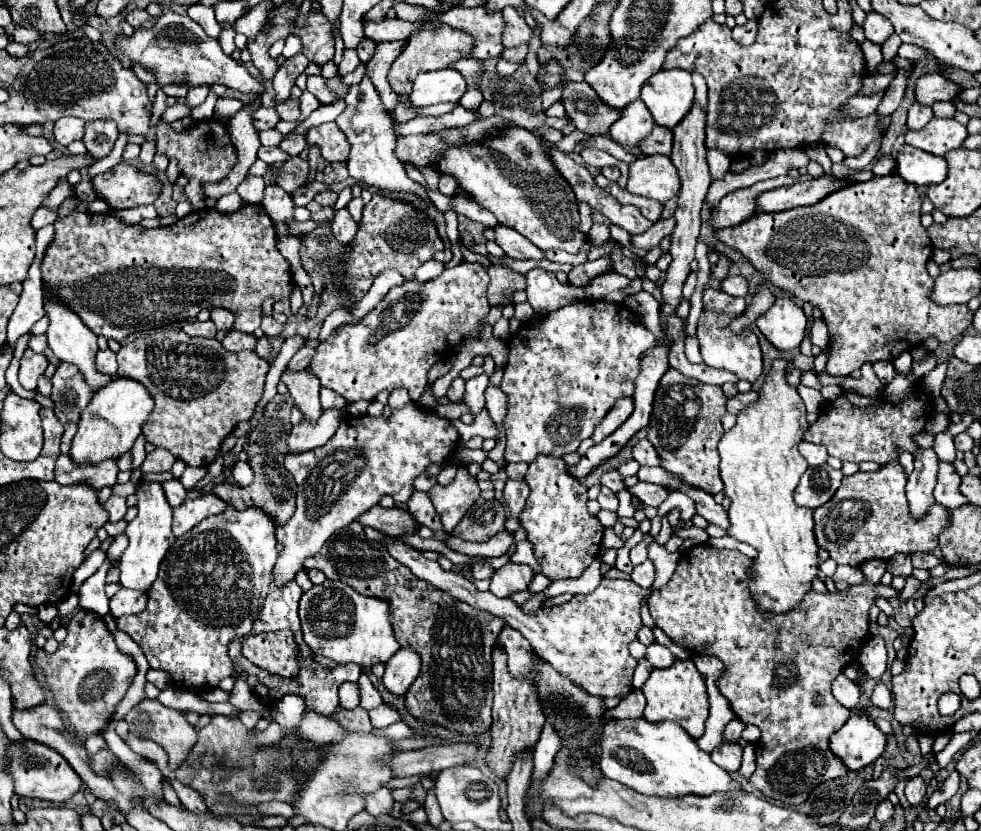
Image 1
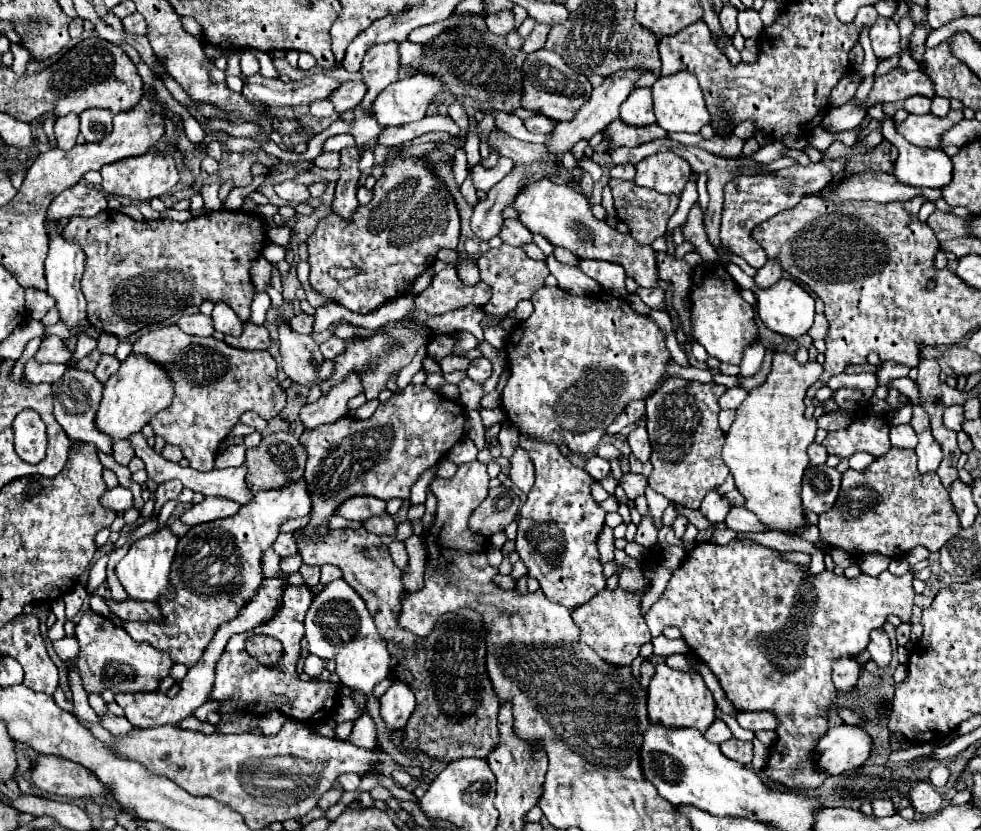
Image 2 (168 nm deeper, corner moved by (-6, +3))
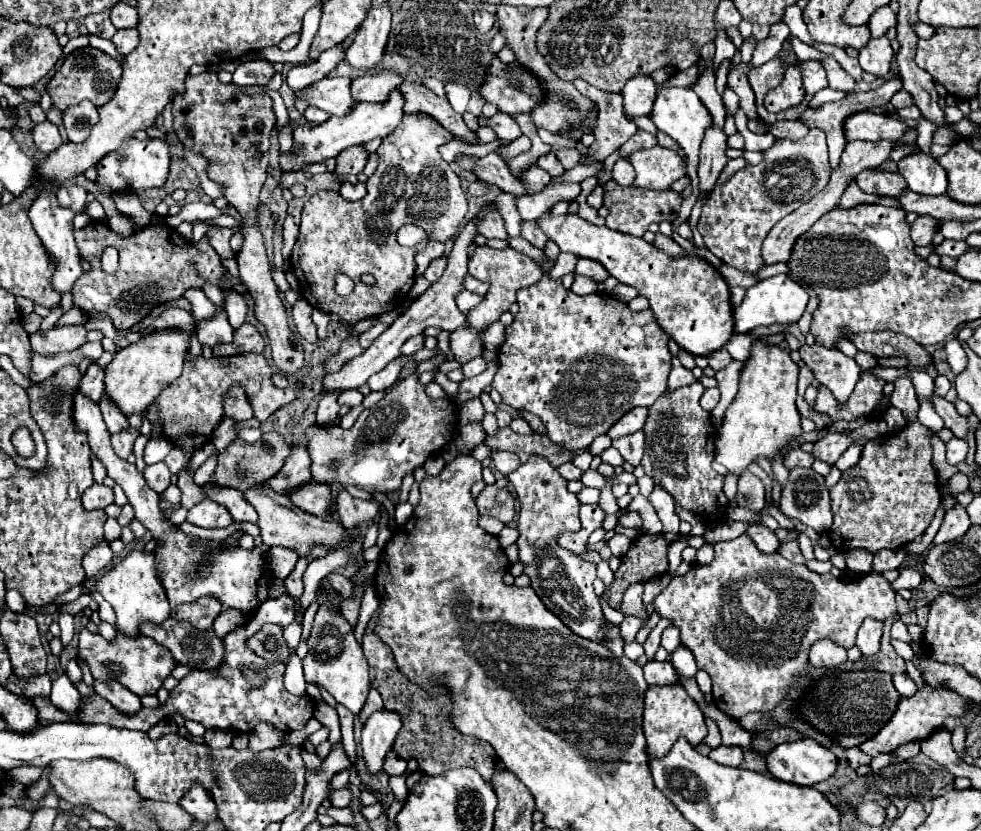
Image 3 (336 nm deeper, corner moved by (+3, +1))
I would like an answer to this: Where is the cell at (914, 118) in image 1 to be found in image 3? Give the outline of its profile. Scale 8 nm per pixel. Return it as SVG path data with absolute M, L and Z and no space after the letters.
M899 90L897 96L891 98L891 104L893 104L895 110L899 110L899 108L907 108L907 106L913 106L913 96L911 96L909 92L905 92L905 90Z

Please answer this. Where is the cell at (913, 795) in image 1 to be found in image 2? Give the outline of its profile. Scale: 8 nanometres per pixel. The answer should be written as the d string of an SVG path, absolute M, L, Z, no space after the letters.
M918 782L912 790L912 806L922 812L922 814L934 814L938 812L940 808L940 794L930 786L930 784L924 784L924 782Z

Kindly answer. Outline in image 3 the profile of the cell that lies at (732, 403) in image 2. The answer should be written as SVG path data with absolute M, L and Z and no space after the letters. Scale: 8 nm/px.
M707 388L705 394L701 396L701 406L703 406L707 412L711 412L717 404L719 404L719 390L717 390L717 388Z

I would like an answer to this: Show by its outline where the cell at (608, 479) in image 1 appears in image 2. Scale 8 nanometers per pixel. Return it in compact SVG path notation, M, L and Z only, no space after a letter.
M592 456L586 464L584 464L584 470L594 478L594 480L602 480L604 476L608 476L610 472L610 462L600 458L600 456Z

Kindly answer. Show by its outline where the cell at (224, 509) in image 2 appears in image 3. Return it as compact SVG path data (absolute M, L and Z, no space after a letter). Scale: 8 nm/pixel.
M203 500L197 506L193 506L187 514L187 522L201 526L201 528L227 528L233 518L221 504L215 504L213 500Z

